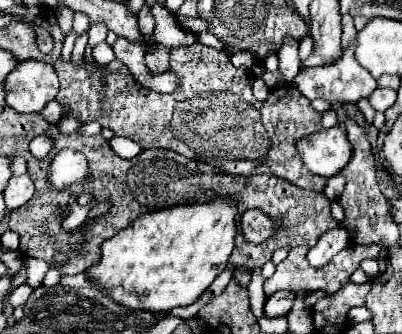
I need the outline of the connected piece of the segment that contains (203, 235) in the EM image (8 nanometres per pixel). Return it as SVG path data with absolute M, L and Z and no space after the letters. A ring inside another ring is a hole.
M226 197L146 213L108 239L100 263L86 273L108 291L108 297L132 309L170 313L174 307L192 305L228 265L238 233L236 215L238 203Z

